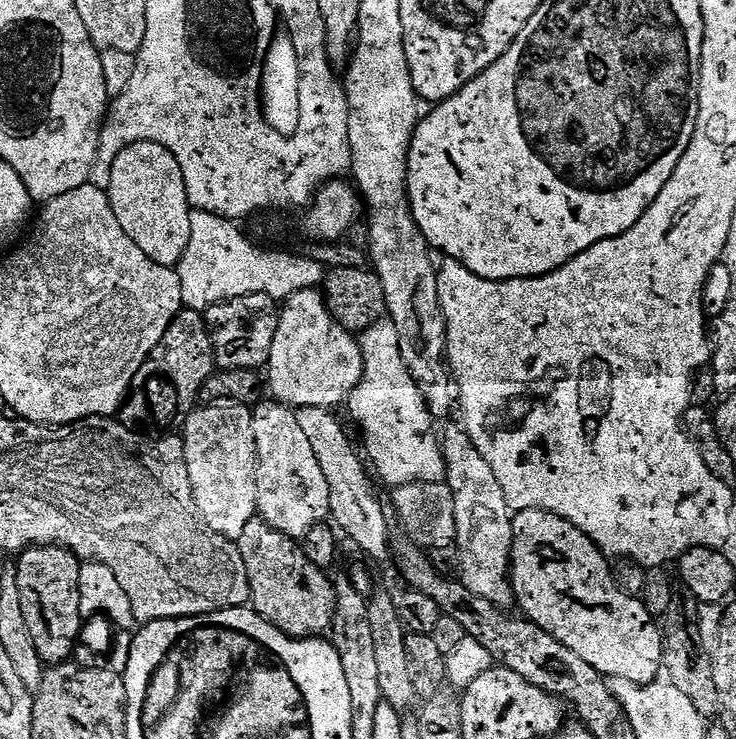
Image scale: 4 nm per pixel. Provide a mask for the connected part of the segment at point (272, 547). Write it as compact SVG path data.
M259 518L246 522L239 540L235 541L246 566L249 578L250 607L252 611L270 622L287 636L297 638L320 638L331 629L334 610L336 609L336 589L333 581L328 580L329 573L323 568L314 566L310 558L306 558L303 547L293 537L274 530L265 520Z

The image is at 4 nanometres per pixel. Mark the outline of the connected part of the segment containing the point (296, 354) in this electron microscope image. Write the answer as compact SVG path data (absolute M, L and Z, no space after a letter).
M307 288L283 301L278 330L266 365L266 388L279 403L298 408L336 410L347 401L364 373L360 341L330 314L323 291Z

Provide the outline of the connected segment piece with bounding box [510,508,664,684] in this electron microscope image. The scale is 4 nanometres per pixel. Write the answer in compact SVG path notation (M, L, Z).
M527 508L512 518L510 579L519 611L546 630L562 646L570 646L578 658L590 662L606 678L635 684L655 684L664 663L664 637L659 623L646 610L643 599L628 596L614 582L610 560L593 540L566 518L541 508Z

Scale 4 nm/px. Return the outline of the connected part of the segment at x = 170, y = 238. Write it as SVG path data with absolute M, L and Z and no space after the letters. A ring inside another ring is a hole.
M134 142L114 158L114 166L110 170L110 186L106 189L110 198L110 206L114 210L114 218L118 218L122 230L130 234L130 239L146 258L158 262L158 266L176 268L182 254L186 254L186 246L190 246L190 218L194 211L188 203L186 182L182 178L182 166L178 166L178 158L166 150L166 146L158 146L158 142Z

